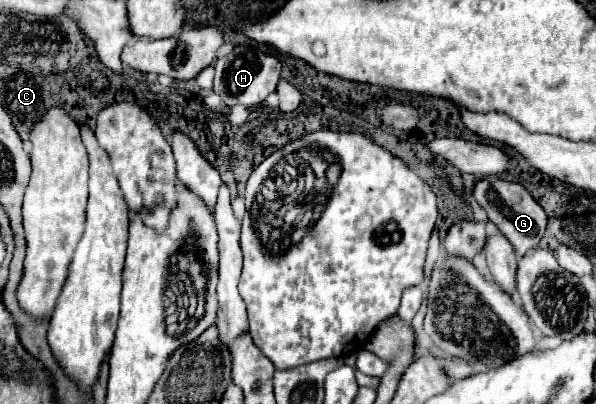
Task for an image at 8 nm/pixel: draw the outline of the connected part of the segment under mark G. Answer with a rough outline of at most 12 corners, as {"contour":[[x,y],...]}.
{"contour":[[476,181],[488,219],[518,255],[536,247],[546,213],[520,183]]}

